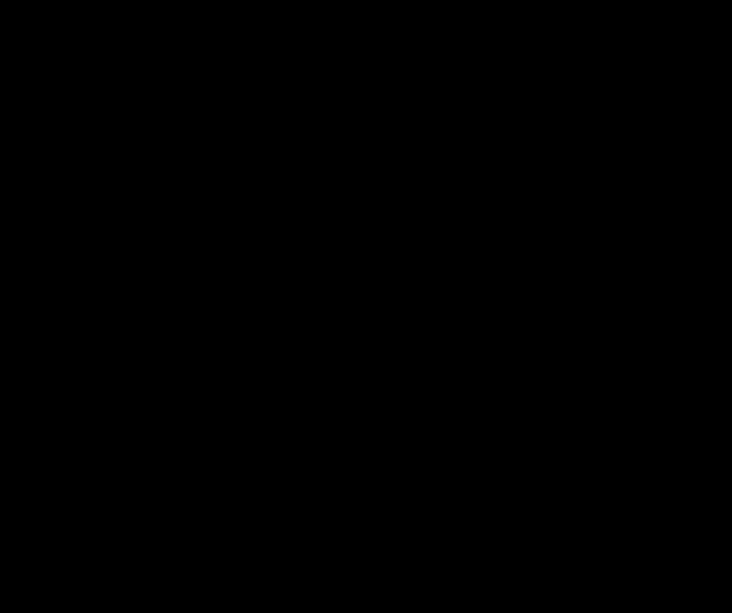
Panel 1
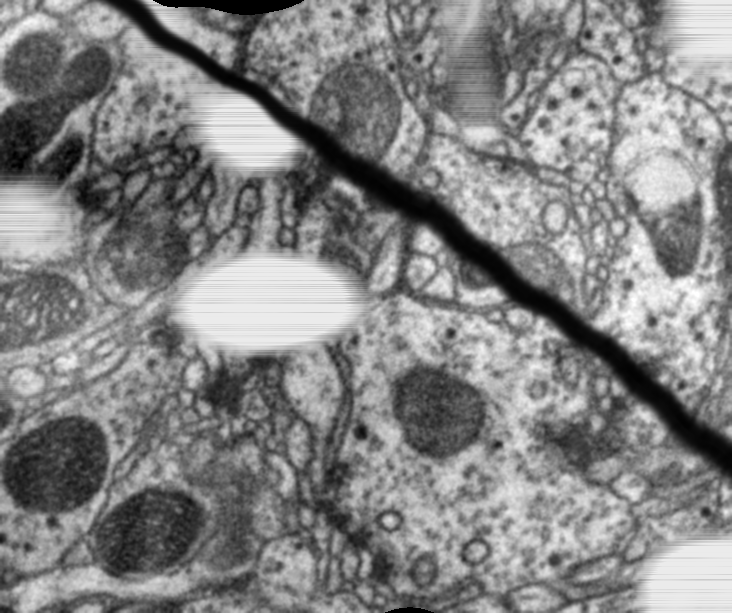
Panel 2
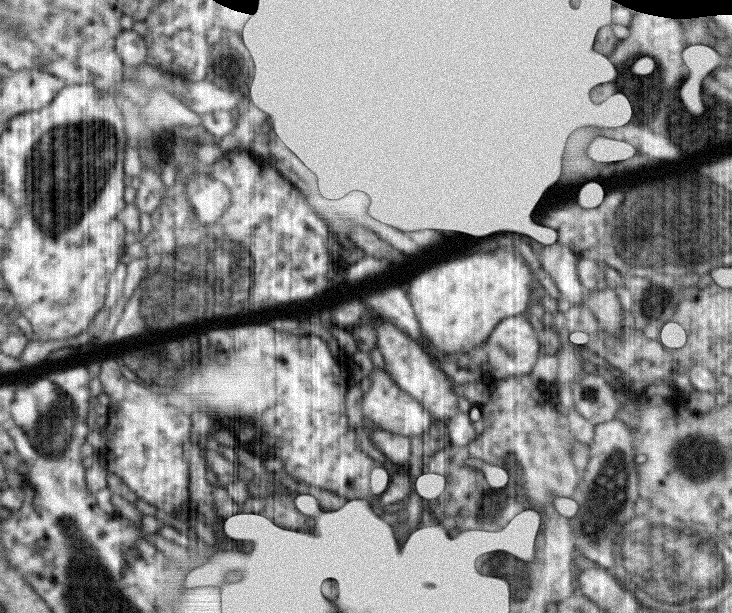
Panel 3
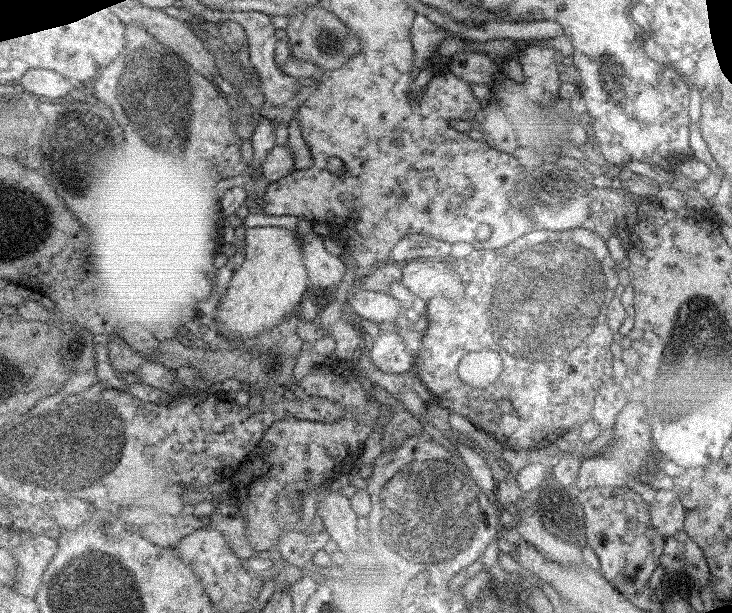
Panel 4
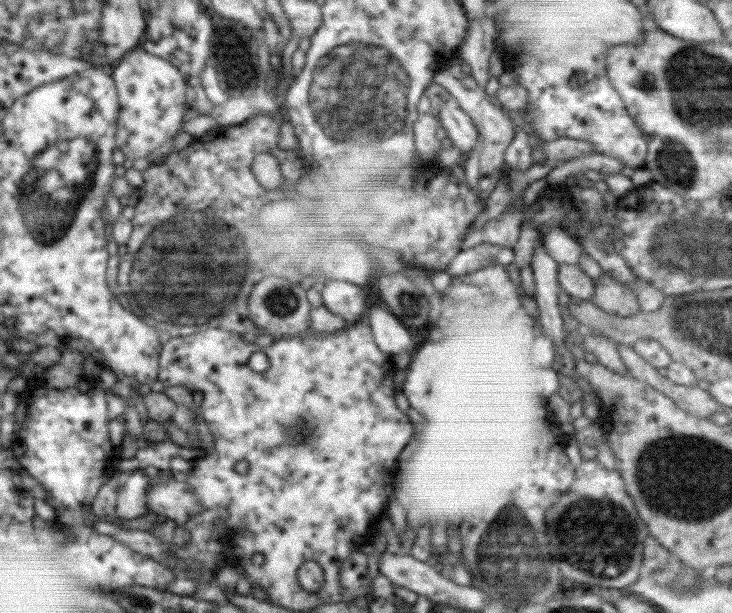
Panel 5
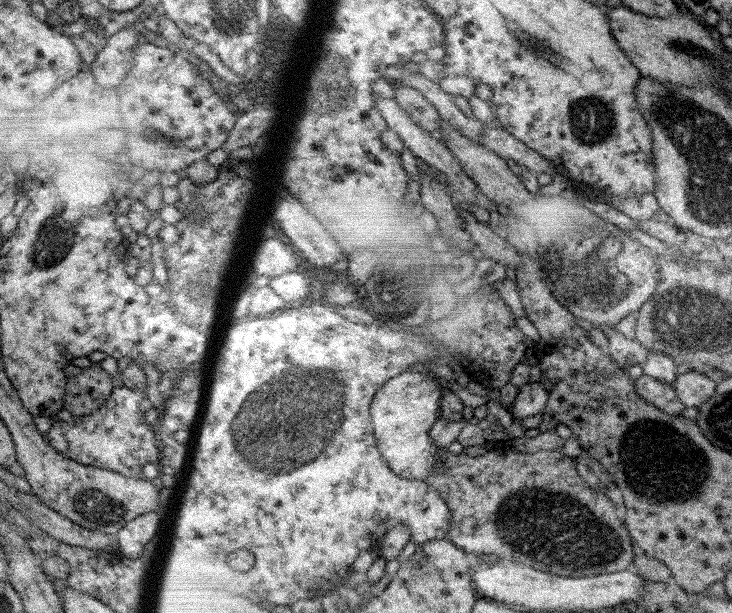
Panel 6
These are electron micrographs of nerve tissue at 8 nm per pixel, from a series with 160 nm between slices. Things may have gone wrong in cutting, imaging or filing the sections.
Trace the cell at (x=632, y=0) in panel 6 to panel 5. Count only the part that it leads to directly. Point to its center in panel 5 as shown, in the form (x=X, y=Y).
(x=678, y=14)

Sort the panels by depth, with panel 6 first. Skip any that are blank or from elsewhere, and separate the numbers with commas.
6, 2, 5, 4, 3

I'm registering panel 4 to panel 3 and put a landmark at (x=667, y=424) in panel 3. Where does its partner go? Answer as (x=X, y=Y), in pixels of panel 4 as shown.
(x=36, y=253)

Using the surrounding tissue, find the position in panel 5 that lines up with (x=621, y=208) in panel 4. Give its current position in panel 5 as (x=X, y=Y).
(x=94, y=338)

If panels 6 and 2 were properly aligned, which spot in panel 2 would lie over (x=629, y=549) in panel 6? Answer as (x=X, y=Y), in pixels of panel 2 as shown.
(x=97, y=547)

